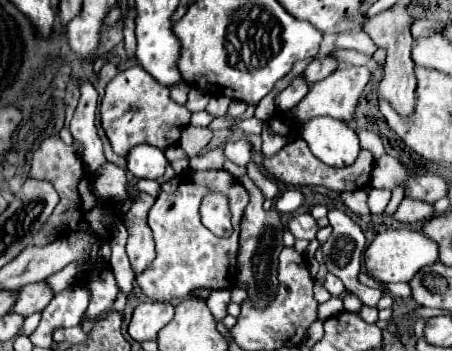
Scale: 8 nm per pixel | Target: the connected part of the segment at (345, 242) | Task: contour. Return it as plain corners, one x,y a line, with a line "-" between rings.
337,208
329,210
327,218
329,218
329,224
333,226
331,236
329,236
327,242
323,244
323,258
325,258
327,270
333,272
342,282
345,282
345,288
351,290
353,294
357,294
357,296
363,300
363,304
367,304
367,306
377,306
377,302
379,302
379,298
381,298
381,290
367,288
367,286
363,286
358,280
361,260
363,260
363,252
365,252
365,242
367,242
363,230
359,228
357,222
353,222
345,212
341,212
341,210
337,210

